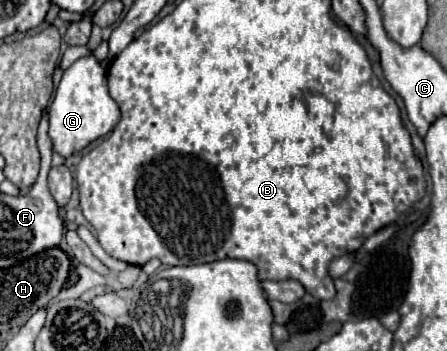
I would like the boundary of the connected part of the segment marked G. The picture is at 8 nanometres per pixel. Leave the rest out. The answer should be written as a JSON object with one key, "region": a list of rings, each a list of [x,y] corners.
{"region":[[[88,54],[78,58],[64,74],[56,88],[56,94],[50,104],[50,130],[48,136],[52,140],[52,150],[60,156],[68,158],[74,152],[86,148],[92,140],[106,136],[120,120],[118,104],[108,94],[106,72],[102,70],[100,62]]]}

